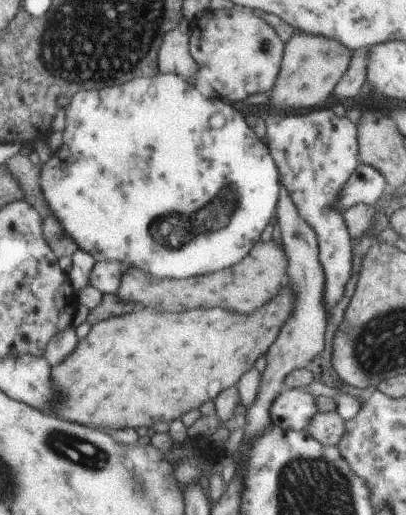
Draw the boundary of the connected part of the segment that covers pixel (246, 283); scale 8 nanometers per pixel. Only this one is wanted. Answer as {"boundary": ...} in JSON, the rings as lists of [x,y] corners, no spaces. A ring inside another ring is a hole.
{"boundary":[[[258,242],[253,254],[249,253],[249,260],[243,260],[239,266],[229,270],[209,274],[205,280],[197,278],[165,280],[157,278],[136,267],[126,267],[123,274],[121,288],[116,293],[123,302],[134,302],[138,307],[151,307],[153,310],[185,310],[185,308],[223,308],[223,310],[237,310],[243,314],[253,314],[261,306],[265,306],[277,292],[279,284],[283,288],[287,278],[287,258],[277,242]],[[281,276],[281,282],[279,282]]]}

